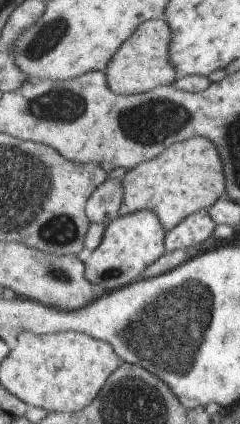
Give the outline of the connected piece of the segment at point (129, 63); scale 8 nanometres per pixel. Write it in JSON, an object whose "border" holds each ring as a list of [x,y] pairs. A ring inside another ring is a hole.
{"border":[[[166,19],[148,21],[138,27],[138,31],[124,43],[124,47],[114,55],[114,61],[104,71],[108,75],[110,89],[118,95],[140,95],[154,91],[156,87],[168,87],[176,83],[178,71],[170,61],[170,45],[172,45],[172,27]]]}

